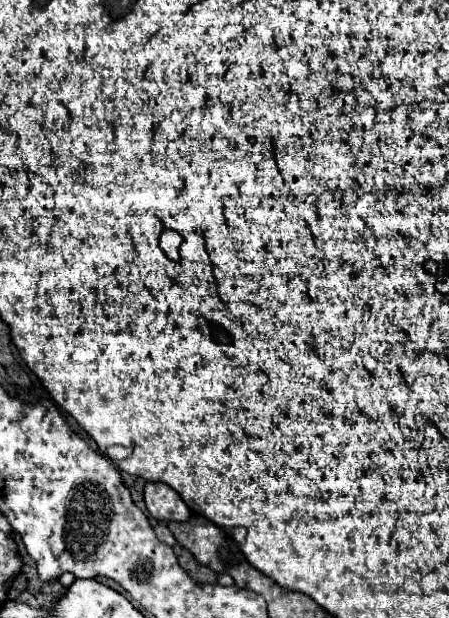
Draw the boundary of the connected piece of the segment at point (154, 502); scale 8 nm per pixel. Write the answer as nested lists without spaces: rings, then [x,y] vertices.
[[[165,483],[145,485],[145,505],[157,521],[187,521],[191,517],[191,509],[181,495]]]

